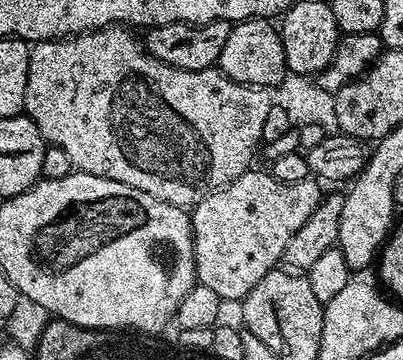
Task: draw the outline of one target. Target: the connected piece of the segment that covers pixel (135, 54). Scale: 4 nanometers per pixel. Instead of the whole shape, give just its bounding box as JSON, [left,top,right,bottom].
[24,25,274,207]

